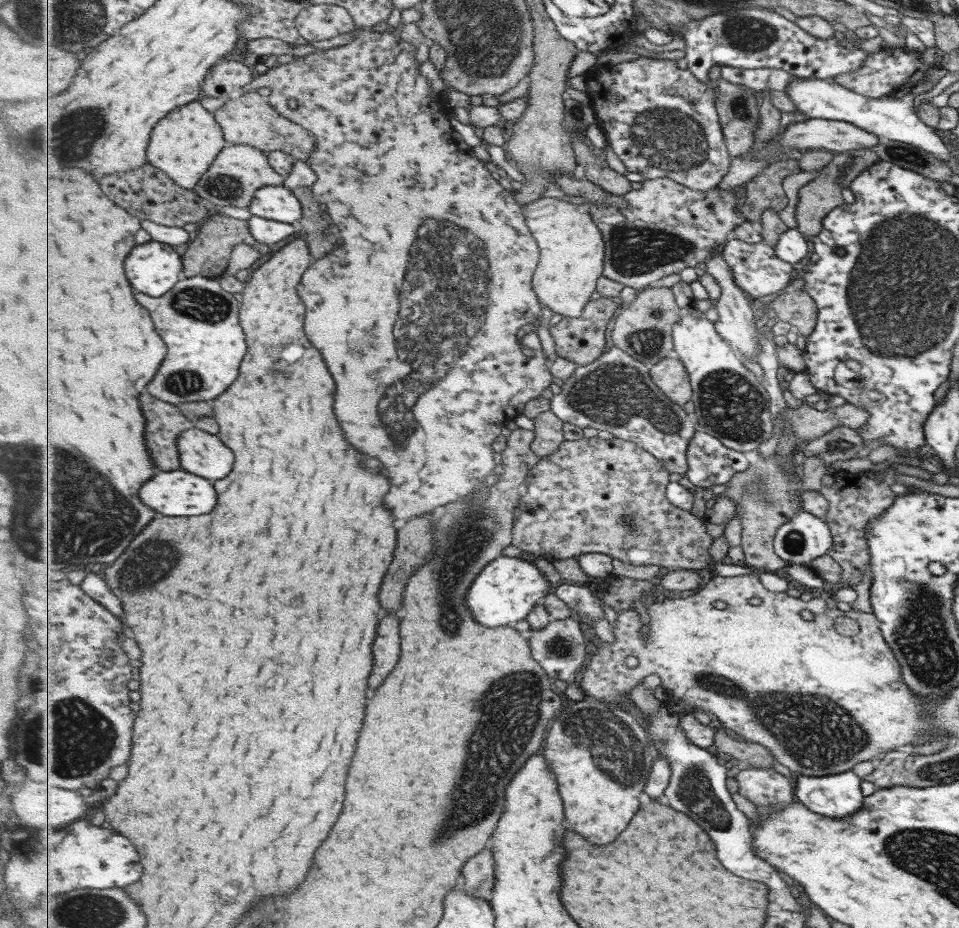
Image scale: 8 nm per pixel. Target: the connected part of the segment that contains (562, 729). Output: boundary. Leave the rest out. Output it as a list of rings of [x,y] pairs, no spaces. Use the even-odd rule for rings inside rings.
[[[589,698],[583,702],[569,702],[565,707],[549,730],[545,754],[557,776],[557,784],[565,800],[565,814],[567,820],[571,822],[571,828],[577,828],[577,832],[581,832],[585,838],[591,836],[599,838],[601,842],[595,844],[601,846],[617,838],[641,808],[641,796],[645,792],[645,784],[660,755],[653,737],[647,733],[647,729],[641,726],[641,722],[635,716],[631,716],[615,704],[589,700]]]

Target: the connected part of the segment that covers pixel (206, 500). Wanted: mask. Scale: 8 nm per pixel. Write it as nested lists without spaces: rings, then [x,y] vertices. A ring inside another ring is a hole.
[[[175,470],[175,472],[161,472],[149,482],[145,482],[145,488],[141,488],[141,500],[149,508],[165,516],[197,516],[207,514],[215,508],[217,492],[209,480],[185,470]]]

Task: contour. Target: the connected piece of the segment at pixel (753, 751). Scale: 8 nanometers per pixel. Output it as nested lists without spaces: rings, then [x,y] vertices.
[[[717,731],[714,733],[716,752],[729,755],[739,770],[753,768],[773,768],[775,756],[763,745],[756,742],[748,742],[731,738],[727,732]]]

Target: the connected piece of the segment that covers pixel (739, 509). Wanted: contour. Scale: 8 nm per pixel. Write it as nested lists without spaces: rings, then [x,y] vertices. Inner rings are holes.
[[[753,454],[753,464],[747,471],[737,472],[725,484],[727,490],[723,496],[733,500],[736,506],[736,515],[741,515],[742,550],[744,560],[748,567],[756,571],[781,573],[788,565],[776,551],[776,535],[780,528],[793,519],[799,511],[803,510],[800,498],[802,480],[796,473],[787,473],[782,470],[777,454],[763,460],[760,454]]]

